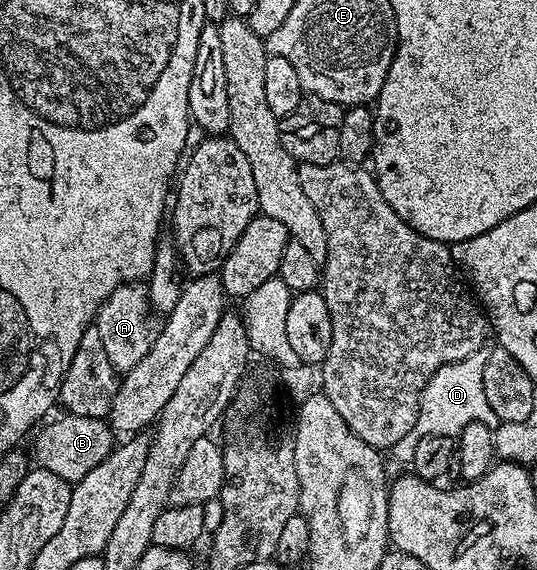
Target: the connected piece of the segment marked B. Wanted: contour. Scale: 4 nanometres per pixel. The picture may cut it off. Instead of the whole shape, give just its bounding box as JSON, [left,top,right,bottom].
[33,413,116,484]

